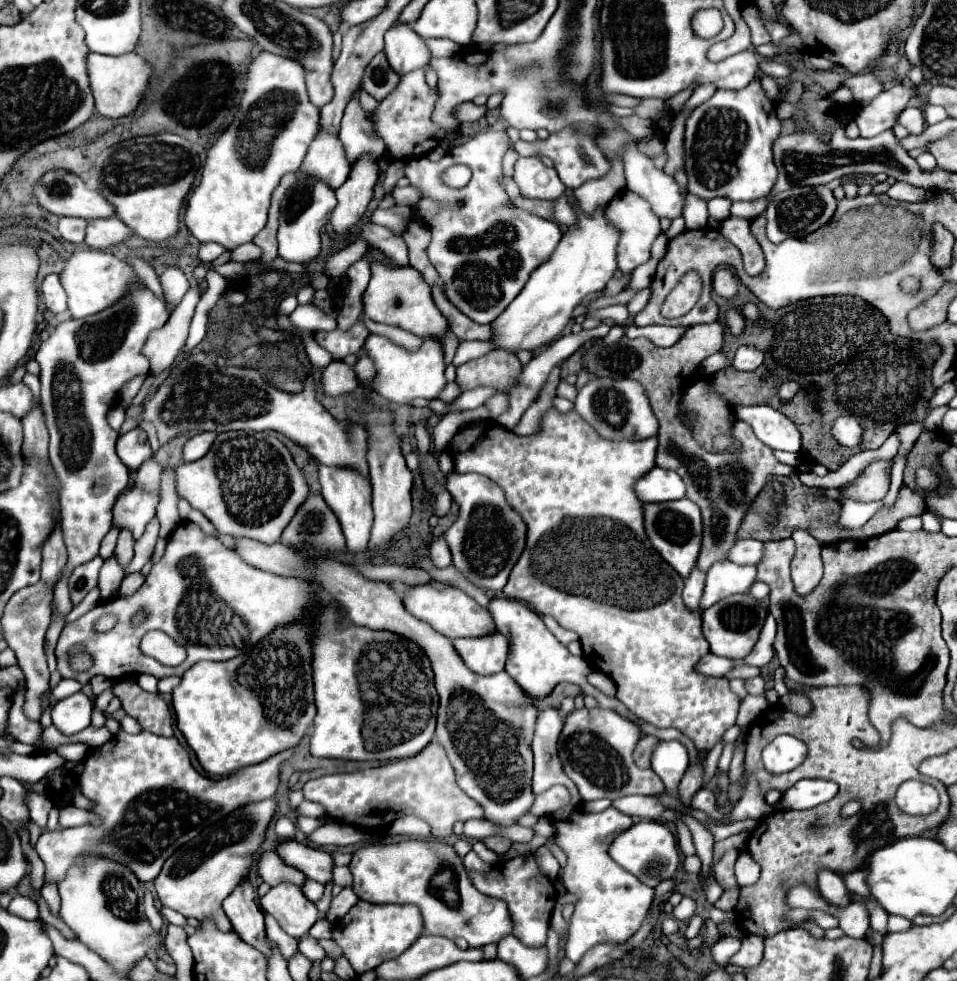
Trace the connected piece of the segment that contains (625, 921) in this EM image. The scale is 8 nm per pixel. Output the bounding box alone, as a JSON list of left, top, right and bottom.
[552,806,654,960]

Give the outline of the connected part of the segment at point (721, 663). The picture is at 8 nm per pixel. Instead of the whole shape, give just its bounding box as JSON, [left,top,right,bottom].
[698,654,734,676]

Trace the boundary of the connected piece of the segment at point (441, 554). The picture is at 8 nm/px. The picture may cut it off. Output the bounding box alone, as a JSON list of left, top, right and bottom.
[432,538,452,568]

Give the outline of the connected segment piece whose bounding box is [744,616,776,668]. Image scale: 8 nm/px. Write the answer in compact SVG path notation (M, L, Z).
M768 616L766 624L762 628L758 644L748 654L748 658L744 658L746 664L748 666L760 666L760 668L766 666L774 656L774 638L776 638L776 620L772 616Z

